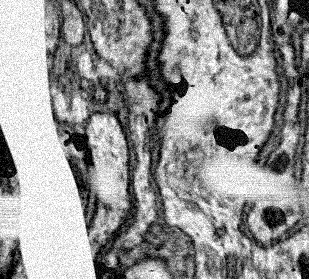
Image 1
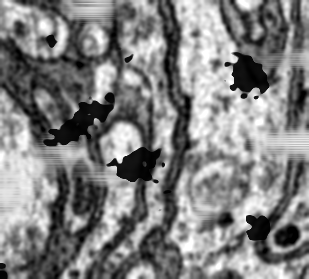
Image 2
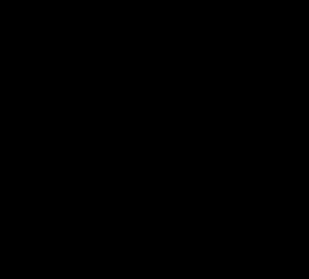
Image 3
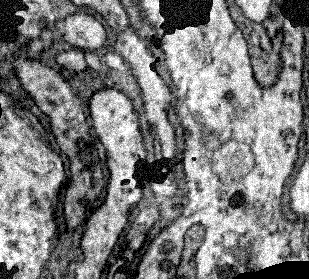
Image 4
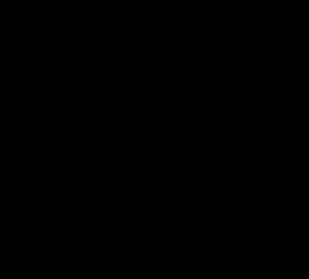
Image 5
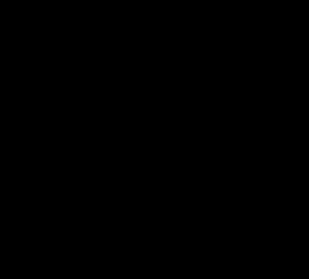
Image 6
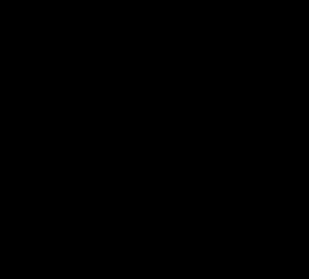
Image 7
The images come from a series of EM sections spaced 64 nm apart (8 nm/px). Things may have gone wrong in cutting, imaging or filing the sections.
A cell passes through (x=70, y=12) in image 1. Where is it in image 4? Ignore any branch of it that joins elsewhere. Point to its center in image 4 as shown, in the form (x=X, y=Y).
(x=84, y=32)

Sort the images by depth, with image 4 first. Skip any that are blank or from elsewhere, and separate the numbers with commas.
4, 2, 1

